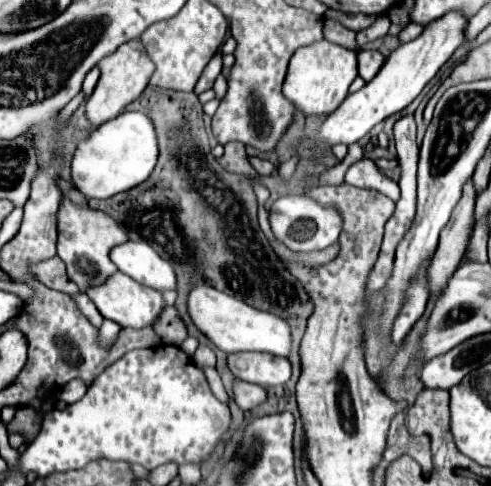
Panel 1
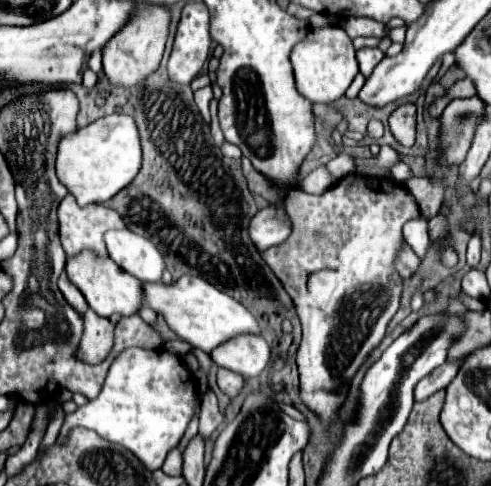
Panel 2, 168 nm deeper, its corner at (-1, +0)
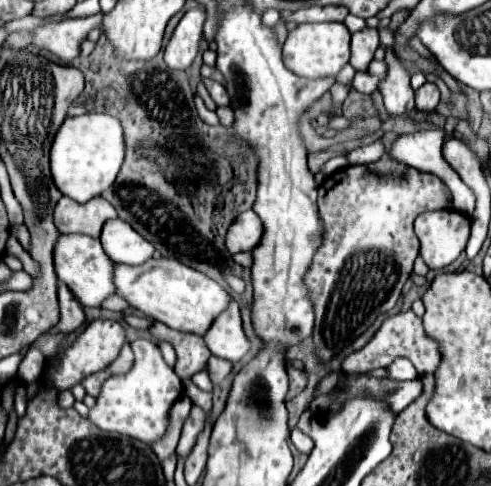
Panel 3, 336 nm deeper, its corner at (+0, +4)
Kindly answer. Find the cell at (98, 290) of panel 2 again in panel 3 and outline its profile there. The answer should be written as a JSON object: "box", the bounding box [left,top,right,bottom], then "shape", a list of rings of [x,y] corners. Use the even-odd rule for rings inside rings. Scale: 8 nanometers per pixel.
{"box":[53,233,115,307],"shape":[[[75,233],[59,235],[53,249],[53,263],[55,263],[57,279],[69,287],[69,291],[83,307],[99,307],[105,297],[115,293],[115,285],[111,283],[111,271],[115,263],[103,251],[99,239],[93,239],[89,235],[75,235]]]}

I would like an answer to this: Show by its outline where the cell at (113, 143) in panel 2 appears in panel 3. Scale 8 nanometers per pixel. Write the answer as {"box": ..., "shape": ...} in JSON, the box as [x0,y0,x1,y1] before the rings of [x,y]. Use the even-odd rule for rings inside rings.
{"box":[49,113,125,203],"shape":[[[85,113],[79,117],[67,117],[59,127],[49,151],[49,167],[53,183],[65,197],[79,203],[87,203],[95,195],[101,195],[115,181],[125,157],[121,123],[107,113]]]}

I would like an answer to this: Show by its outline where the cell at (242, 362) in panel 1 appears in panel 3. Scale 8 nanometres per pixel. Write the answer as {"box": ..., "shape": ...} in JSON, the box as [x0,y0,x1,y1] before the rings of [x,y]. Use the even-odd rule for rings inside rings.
{"box":[203,299,249,363],"shape":[[[233,299],[229,301],[227,309],[215,317],[203,339],[215,357],[231,363],[239,361],[249,351],[249,341],[241,327],[239,305]]]}

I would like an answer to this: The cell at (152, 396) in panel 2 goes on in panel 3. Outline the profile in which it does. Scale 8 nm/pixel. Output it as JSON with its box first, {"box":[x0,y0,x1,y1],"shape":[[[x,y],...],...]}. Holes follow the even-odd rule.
{"box":[89,339,183,443],"shape":[[[137,339],[131,343],[135,365],[125,375],[113,375],[105,381],[97,405],[89,411],[89,421],[103,431],[117,431],[131,435],[143,443],[153,443],[165,433],[167,415],[175,399],[181,397],[183,385],[177,373],[165,363],[155,341]]]}

